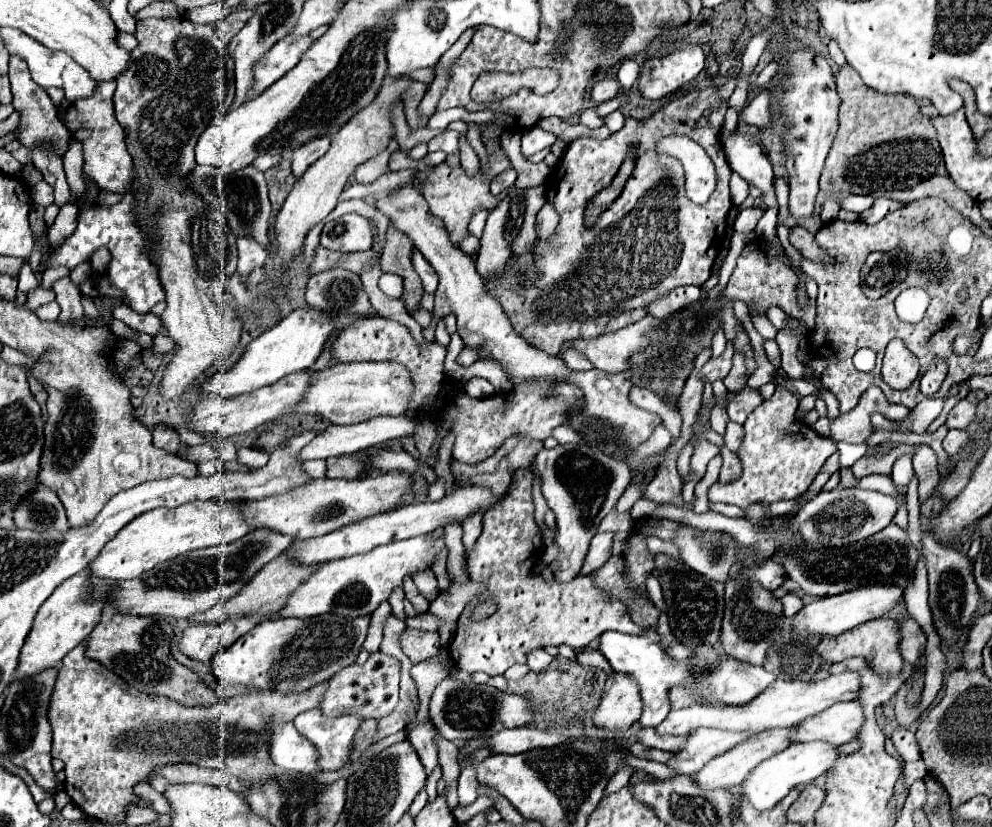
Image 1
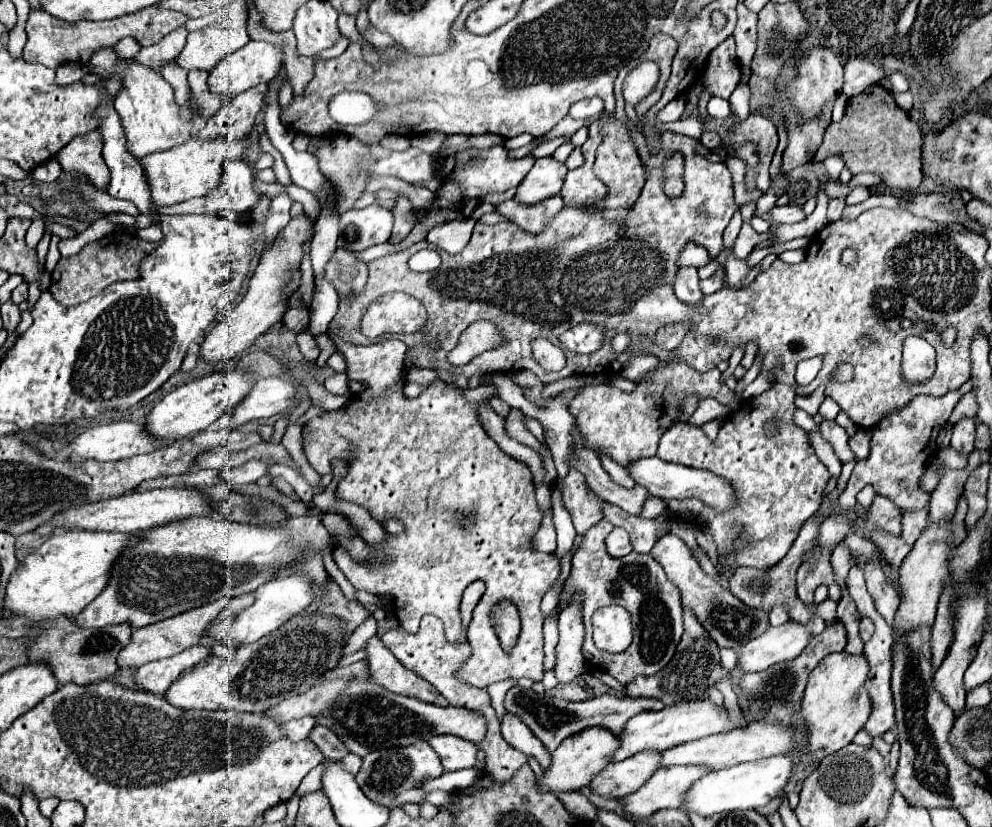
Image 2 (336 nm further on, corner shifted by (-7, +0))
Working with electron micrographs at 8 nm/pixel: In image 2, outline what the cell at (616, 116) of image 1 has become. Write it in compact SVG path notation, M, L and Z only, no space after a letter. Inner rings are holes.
M674 98L670 104L666 104L664 110L658 112L658 120L660 122L672 122L672 120L680 120L686 108L686 100L684 98Z

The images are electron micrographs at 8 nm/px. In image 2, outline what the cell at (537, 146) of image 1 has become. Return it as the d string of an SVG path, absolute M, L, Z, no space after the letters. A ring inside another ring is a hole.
M586 98L586 100L580 100L576 102L572 108L570 108L570 116L572 118L594 118L594 116L600 116L604 112L604 102L600 98Z

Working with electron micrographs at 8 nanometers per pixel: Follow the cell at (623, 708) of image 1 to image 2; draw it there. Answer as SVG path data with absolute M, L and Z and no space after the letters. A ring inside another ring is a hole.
M588 728L580 734L574 734L558 746L558 750L552 752L550 766L542 772L542 778L538 780L538 792L572 792L580 790L590 784L594 774L598 774L608 762L610 756L618 748L618 738L614 734L608 734L604 728Z

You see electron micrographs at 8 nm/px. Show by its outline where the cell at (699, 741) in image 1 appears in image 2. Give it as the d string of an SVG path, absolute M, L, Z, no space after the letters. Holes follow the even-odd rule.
M640 752L622 762L610 762L588 784L592 794L602 798L622 798L642 786L660 768L660 752Z

